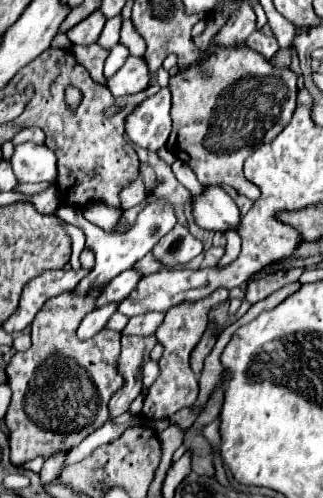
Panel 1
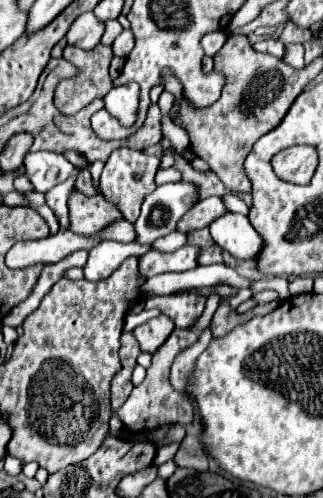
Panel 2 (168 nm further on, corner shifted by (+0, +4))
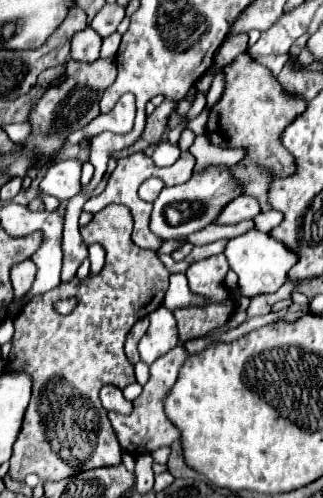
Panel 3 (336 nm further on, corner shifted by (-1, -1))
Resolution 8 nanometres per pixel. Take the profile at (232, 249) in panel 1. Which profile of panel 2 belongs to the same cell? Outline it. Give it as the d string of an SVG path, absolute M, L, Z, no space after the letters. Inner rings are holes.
M209 294L207 302L205 302L205 310L199 316L199 320L191 328L185 328L185 330L175 328L169 334L169 338L153 352L153 360L151 360L151 366L147 368L145 380L137 388L133 388L131 396L127 398L127 402L117 410L121 422L123 422L123 426L127 430L139 432L139 430L153 430L153 428L157 428L161 424L187 424L187 426L191 424L191 420L193 420L193 404L169 384L169 370L171 370L171 364L173 364L175 356L181 350L185 350L191 344L195 344L197 338L201 336L201 332L209 326L211 318L213 318L213 314L215 314L215 310L219 306L219 302L221 302L221 296Z

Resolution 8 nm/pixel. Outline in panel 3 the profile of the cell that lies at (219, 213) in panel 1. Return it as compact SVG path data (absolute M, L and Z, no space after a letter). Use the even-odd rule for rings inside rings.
M248 231L240 237L234 237L228 241L228 247L224 251L224 255L228 257L230 269L238 275L238 291L240 291L240 299L242 297L256 297L256 295L268 295L268 293L276 293L288 279L288 271L290 267L298 261L298 255L288 249L284 243L280 243L278 239L262 233L262 231Z

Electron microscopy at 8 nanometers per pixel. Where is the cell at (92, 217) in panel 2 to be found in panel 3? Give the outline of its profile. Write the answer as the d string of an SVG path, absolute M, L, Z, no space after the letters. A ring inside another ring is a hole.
M108 205L106 209L102 209L102 213L96 213L94 219L92 219L86 227L80 229L80 235L82 235L85 244L99 243L106 249L106 265L104 265L104 269L102 269L98 275L90 275L90 277L86 277L86 279L74 277L74 279L66 281L68 285L66 285L66 283L60 283L56 289L52 289L52 291L48 291L48 293L44 293L44 295L34 295L34 297L22 307L20 315L14 319L12 349L10 349L10 355L8 355L6 369L30 373L30 375L34 377L34 391L32 391L32 399L30 399L30 405L28 405L26 415L24 415L22 429L20 429L20 433L18 433L18 441L14 443L14 451L12 451L12 457L10 457L10 477L12 477L12 479L18 479L18 481L20 481L20 479L24 479L26 475L36 473L36 475L40 477L40 481L62 481L62 479L72 477L74 473L80 473L80 471L86 471L86 469L112 467L112 465L120 465L120 463L122 463L122 449L120 449L118 439L116 439L116 433L114 433L114 429L112 429L112 425L110 425L110 421L108 421L108 417L106 417L106 409L100 405L98 391L100 391L104 385L116 385L116 387L124 389L126 385L130 385L130 383L136 381L136 379L134 379L134 367L126 361L126 355L124 355L124 339L126 339L126 333L130 331L130 327L132 327L138 319L142 319L144 315L152 313L154 309L158 309L158 307L162 305L162 297L164 297L164 293L166 293L166 289L168 289L168 277L170 277L170 273L168 273L166 267L162 265L162 261L156 257L156 253L150 253L150 251L140 249L138 245L134 245L134 241L130 239L130 233L132 233L132 217L130 217L130 211L128 211L124 205ZM64 295L66 295L66 297L76 297L76 299L80 299L80 303L78 303L78 307L74 309L74 313L70 313L70 315L66 315L66 317L54 313L54 309L52 309L52 303L58 301L58 299L64 299Z

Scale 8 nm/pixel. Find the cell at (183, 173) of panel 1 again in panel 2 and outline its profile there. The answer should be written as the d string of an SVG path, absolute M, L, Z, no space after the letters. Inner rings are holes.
M209 196L205 200L199 200L177 224L177 230L187 233L191 230L202 229L203 226L209 226L209 222L221 214L225 214L227 208L223 206L219 196Z

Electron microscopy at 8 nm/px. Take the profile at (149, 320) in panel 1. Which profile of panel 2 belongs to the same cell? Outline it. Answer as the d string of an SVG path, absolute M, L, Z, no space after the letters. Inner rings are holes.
M159 314L157 318L151 318L149 322L137 326L133 330L133 334L141 344L141 350L155 352L167 340L167 336L173 332L173 328L175 328L173 320L169 320L165 314Z

